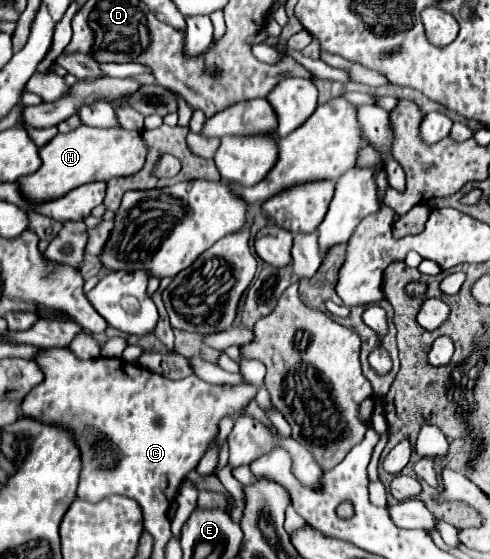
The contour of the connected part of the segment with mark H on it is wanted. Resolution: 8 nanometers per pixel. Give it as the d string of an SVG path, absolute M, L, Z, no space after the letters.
M79 126L69 134L57 134L51 144L43 146L39 156L43 160L39 172L19 180L23 192L31 200L53 200L67 194L71 188L77 188L87 182L107 182L119 176L133 176L145 166L147 144L141 132L131 132L123 128L91 128Z

